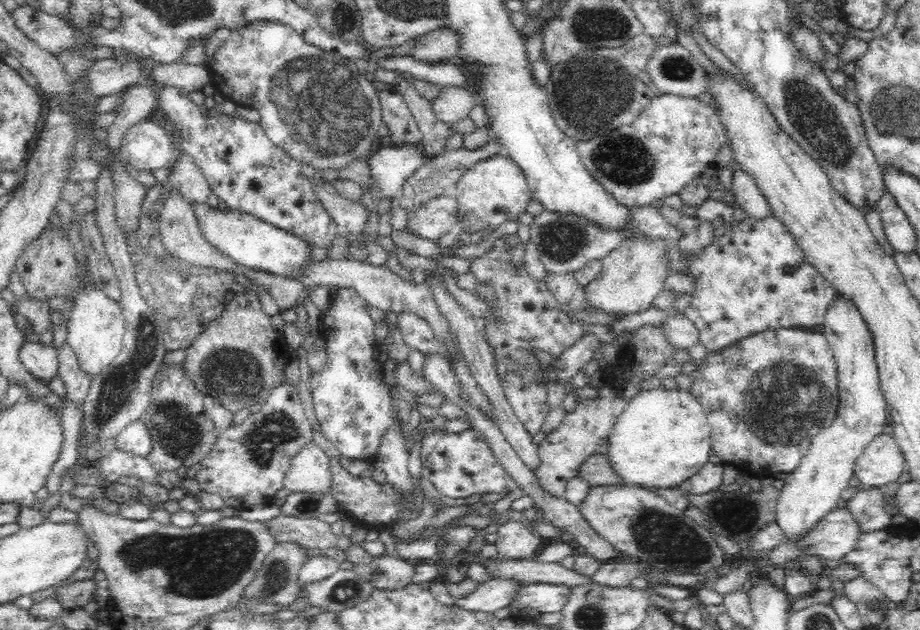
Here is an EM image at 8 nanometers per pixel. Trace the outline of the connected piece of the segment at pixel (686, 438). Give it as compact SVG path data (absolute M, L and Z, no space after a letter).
M661 386L652 390L641 389L630 398L624 412L616 420L608 437L606 458L616 476L627 485L648 486L648 488L679 488L700 472L708 462L711 450L711 427L702 406L688 391L666 389Z

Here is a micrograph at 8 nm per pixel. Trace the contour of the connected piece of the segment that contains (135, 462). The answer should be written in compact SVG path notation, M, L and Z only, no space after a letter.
M115 449L99 462L103 478L116 483L121 476L136 475L146 482L156 484L157 471L147 458L133 456L130 452Z

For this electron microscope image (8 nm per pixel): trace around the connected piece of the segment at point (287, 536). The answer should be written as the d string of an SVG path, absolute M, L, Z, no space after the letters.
M280 513L264 522L266 531L272 535L274 544L292 542L296 546L327 550L336 547L338 536L332 532L332 527L322 518L298 518Z

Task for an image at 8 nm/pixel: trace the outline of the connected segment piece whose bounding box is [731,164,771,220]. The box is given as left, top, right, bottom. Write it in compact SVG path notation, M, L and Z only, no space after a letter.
M731 164L732 173L732 191L735 194L738 204L740 204L742 210L750 217L754 217L756 220L764 220L771 214L768 203L764 200L764 195L760 193L758 185L754 183L752 177L748 176L748 173L733 168Z

